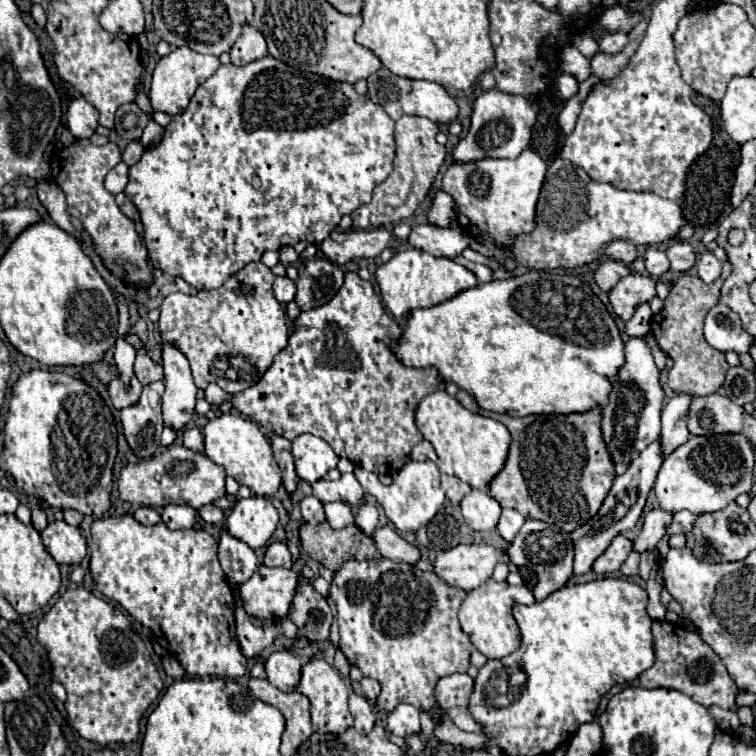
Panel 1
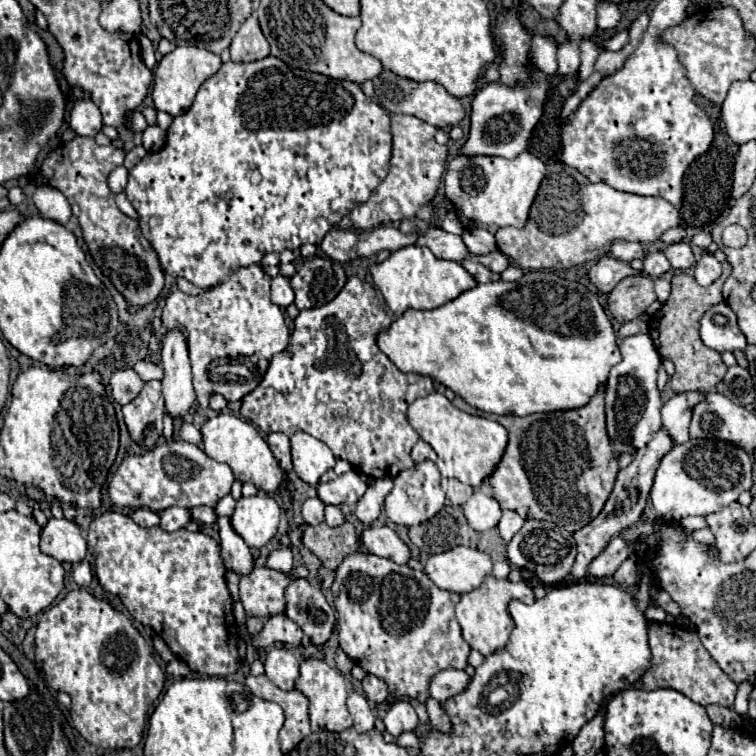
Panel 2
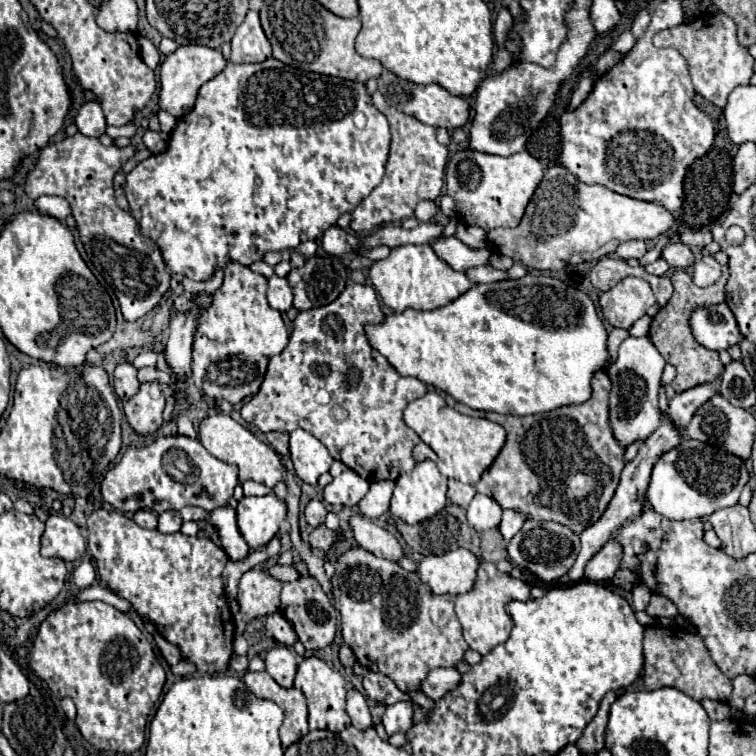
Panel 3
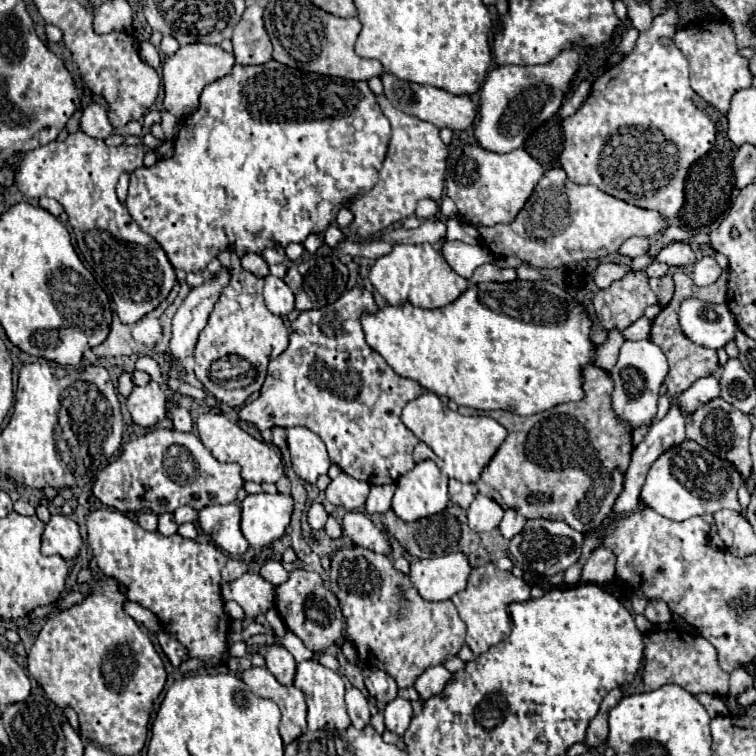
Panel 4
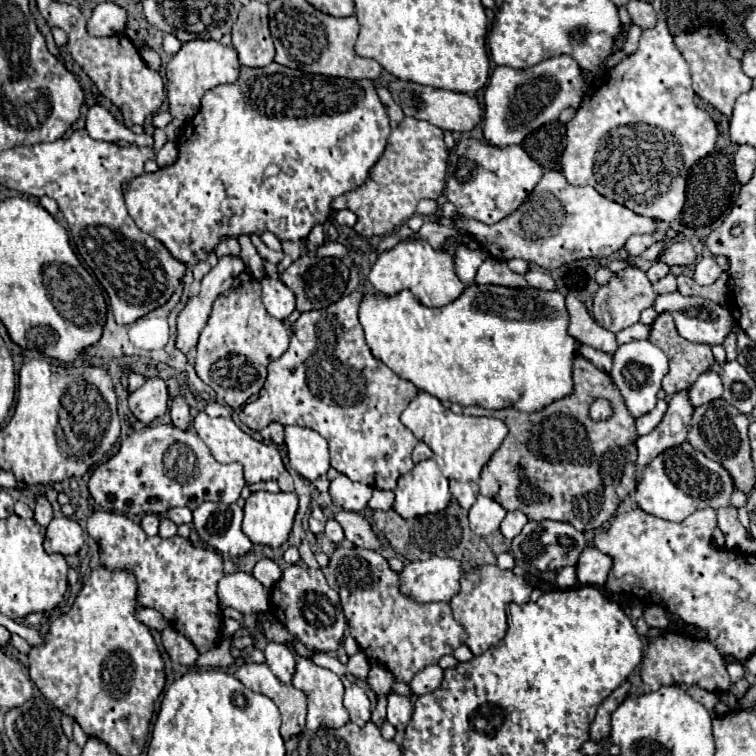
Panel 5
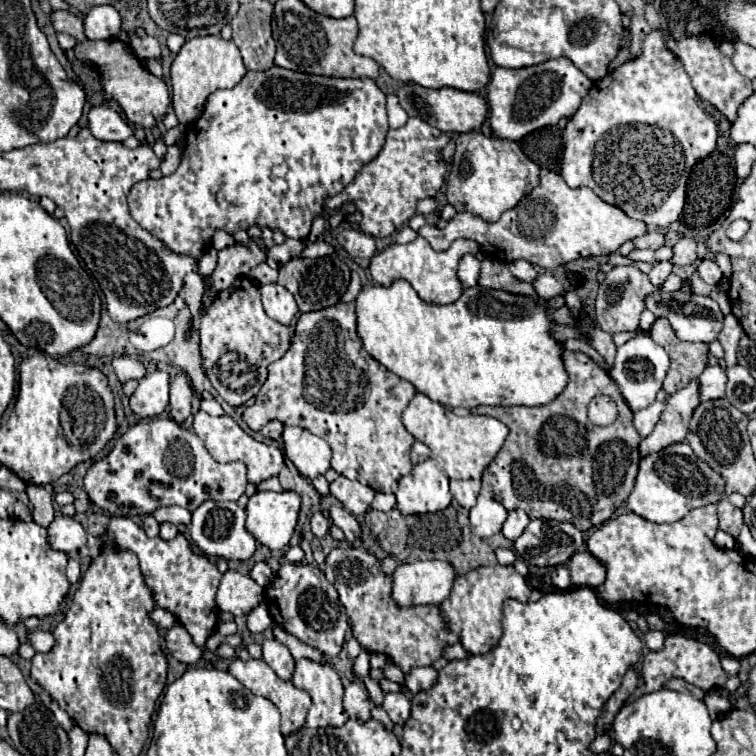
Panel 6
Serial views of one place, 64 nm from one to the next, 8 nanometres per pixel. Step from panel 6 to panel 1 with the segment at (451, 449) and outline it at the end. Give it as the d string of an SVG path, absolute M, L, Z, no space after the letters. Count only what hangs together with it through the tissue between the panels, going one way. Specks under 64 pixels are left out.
M436 390L434 394L422 398L414 410L414 416L416 416L416 428L420 430L424 440L428 440L434 446L440 462L450 470L448 474L460 478L472 488L484 490L488 482L504 466L510 446L510 432L506 430L504 424L468 412L456 402L456 398L448 396L442 390Z

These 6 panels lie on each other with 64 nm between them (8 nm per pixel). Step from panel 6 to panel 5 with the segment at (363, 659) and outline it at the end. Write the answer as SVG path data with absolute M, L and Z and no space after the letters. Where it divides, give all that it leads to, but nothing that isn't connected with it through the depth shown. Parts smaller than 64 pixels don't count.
M358 652L356 656L352 656L352 658L348 660L346 668L348 668L348 672L350 672L354 678L358 678L358 680L364 680L364 678L368 676L368 670L370 670L366 654L364 654L364 652Z

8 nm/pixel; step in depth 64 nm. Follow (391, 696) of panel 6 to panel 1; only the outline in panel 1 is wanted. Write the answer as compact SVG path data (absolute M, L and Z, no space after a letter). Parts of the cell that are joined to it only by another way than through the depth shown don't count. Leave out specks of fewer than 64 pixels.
M400 704L388 712L388 730L396 736L408 736L420 732L418 710L412 704Z

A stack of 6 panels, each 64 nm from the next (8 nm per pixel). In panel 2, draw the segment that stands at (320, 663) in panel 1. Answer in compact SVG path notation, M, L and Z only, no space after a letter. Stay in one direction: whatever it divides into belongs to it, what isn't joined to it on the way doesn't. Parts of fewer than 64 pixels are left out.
M306 658L300 662L300 676L296 680L296 690L300 690L310 702L310 724L314 732L318 730L342 732L352 726L352 718L346 710L346 698L348 698L346 678L338 670L330 668L324 660Z

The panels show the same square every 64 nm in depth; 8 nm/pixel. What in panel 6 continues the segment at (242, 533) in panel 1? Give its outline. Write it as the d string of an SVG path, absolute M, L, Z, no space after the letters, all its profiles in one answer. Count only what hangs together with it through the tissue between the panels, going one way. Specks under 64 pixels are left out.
M256 492L246 506L248 532L270 550L282 550L294 534L300 502L296 492Z

